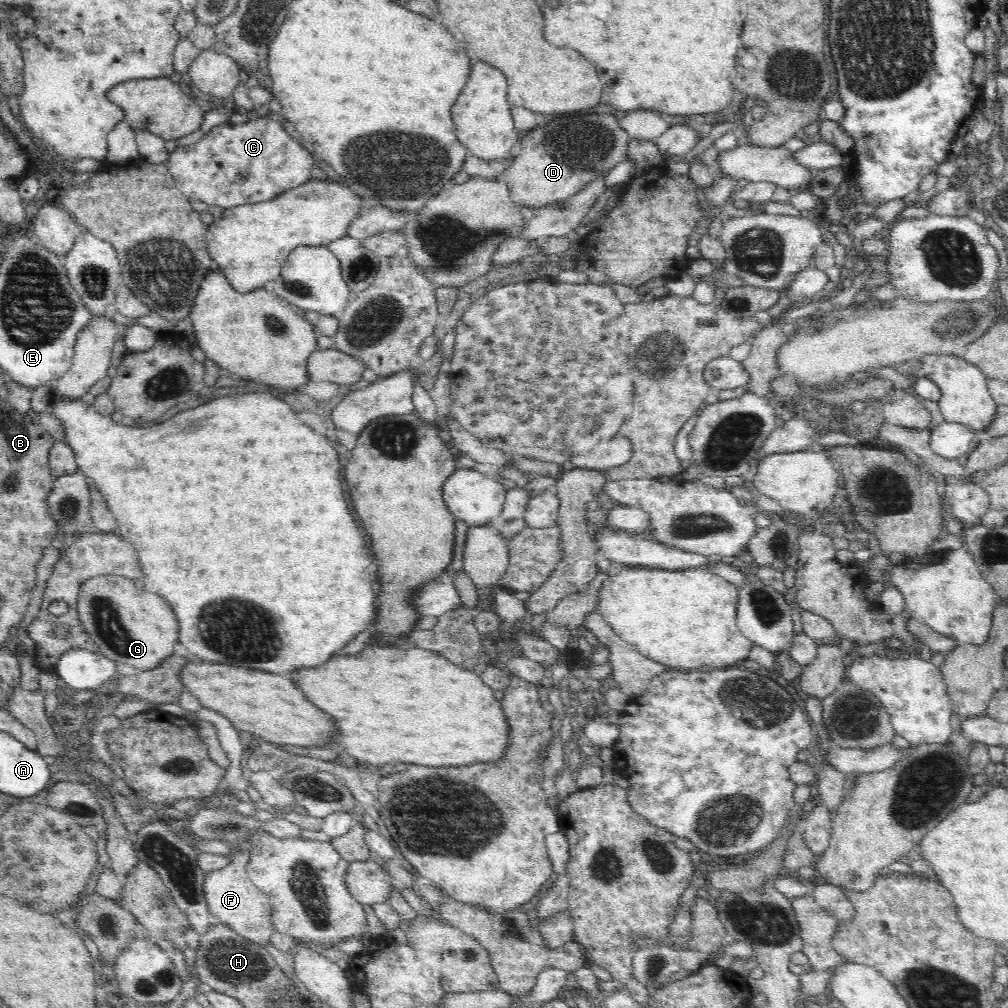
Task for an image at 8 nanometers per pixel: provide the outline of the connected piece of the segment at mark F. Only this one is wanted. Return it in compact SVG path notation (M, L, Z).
M249 848L238 849L228 866L210 871L204 880L204 897L210 913L220 922L228 924L240 937L254 942L254 945L266 947L270 944L272 934L275 934L272 926L272 905L269 897L254 886L248 877L250 854Z

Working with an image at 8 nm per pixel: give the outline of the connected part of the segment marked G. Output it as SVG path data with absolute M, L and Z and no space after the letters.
M100 575L89 578L87 581L82 582L80 585L80 592L77 596L77 613L78 618L82 627L82 630L88 634L90 640L95 642L96 648L98 648L98 653L110 660L113 660L120 666L123 670L132 670L132 671L148 671L154 670L164 662L168 656L172 655L174 652L174 646L179 644L179 628L178 628L178 619L174 614L174 611L168 606L168 602L164 600L164 598L160 598L160 596L156 596L156 594L148 594L148 592L144 592L144 590L140 590L138 586L136 586L136 582L134 579L129 579L126 577L119 577L116 575Z

